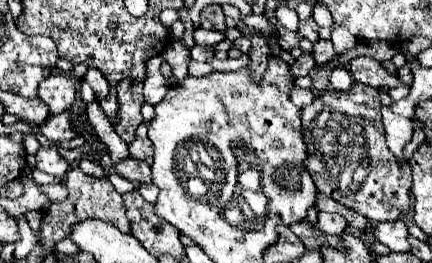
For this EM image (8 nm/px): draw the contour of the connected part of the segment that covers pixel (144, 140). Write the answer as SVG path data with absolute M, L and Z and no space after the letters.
M142 122L140 128L136 130L134 142L130 144L130 156L138 158L138 160L146 160L152 154L154 154L154 148L152 148L152 142L148 138L148 122Z

